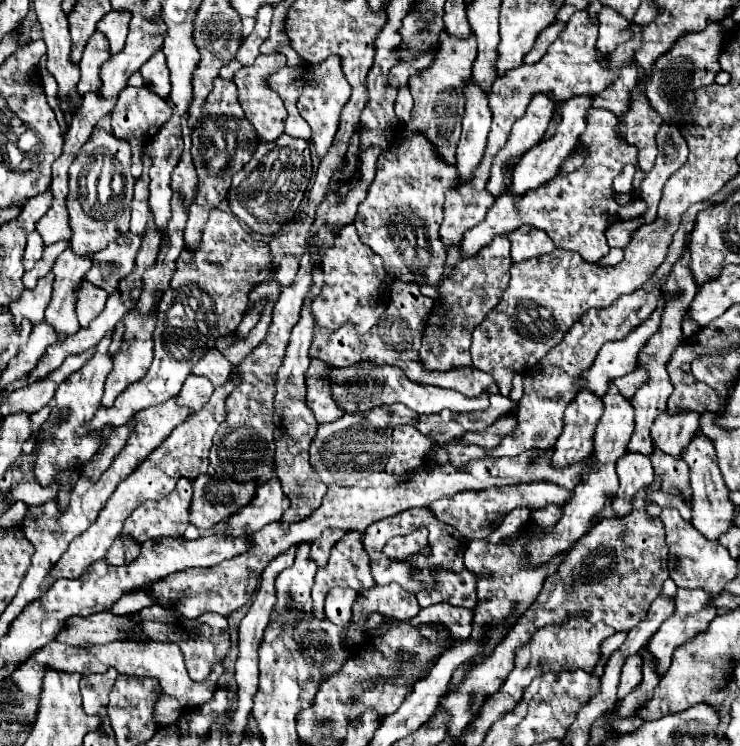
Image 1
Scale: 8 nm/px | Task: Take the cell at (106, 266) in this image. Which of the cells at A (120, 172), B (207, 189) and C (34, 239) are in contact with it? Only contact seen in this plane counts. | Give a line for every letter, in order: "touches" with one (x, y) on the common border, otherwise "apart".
A: touches (109, 243)
B: apart
C: apart

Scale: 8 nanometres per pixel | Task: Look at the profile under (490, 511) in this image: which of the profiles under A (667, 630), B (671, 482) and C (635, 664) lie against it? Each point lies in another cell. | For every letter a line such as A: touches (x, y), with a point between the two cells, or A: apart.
A: apart
B: apart
C: apart

